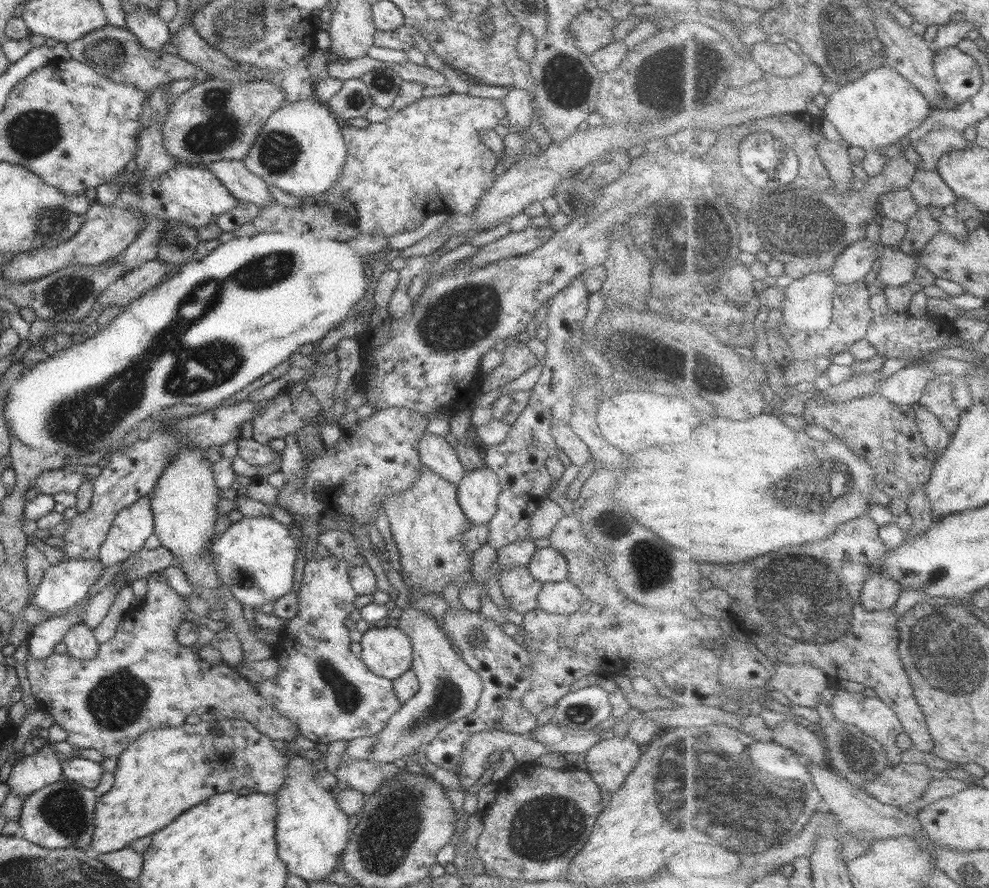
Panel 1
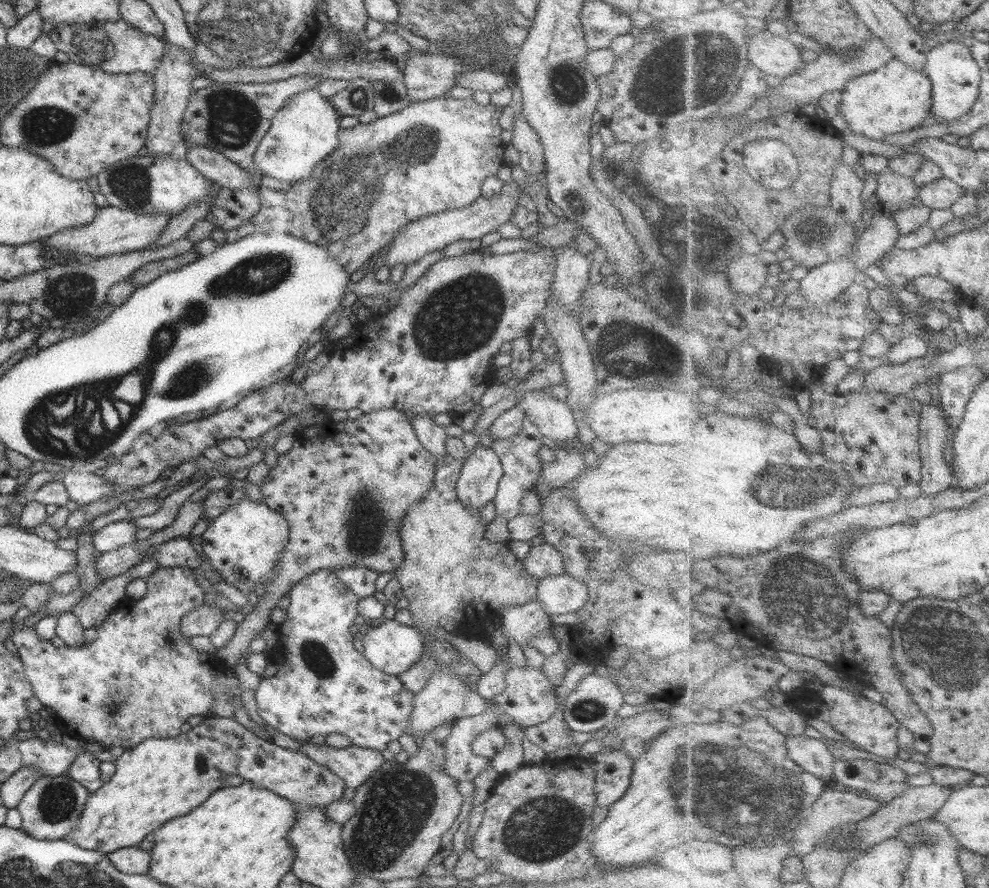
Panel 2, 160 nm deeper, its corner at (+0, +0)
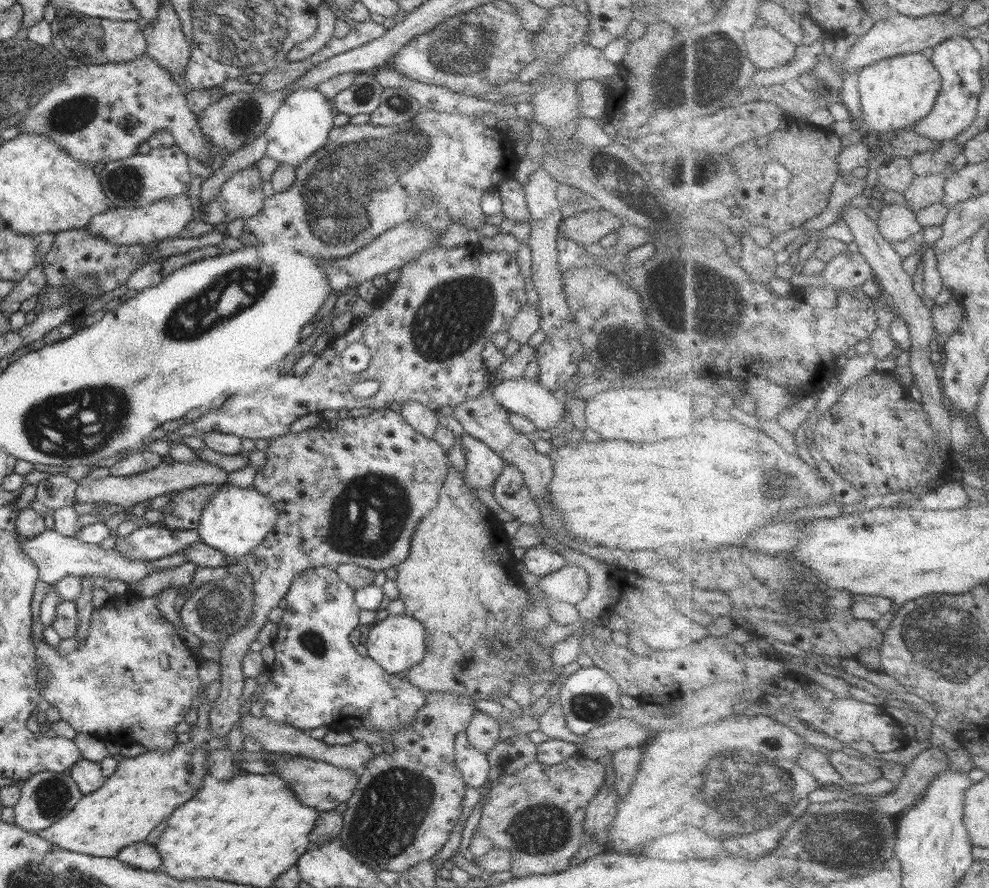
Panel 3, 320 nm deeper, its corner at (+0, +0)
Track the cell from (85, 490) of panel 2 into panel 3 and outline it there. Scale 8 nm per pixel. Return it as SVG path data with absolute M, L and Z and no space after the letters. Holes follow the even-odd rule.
M201 459L192 462L174 462L173 464L161 463L153 469L139 472L130 476L112 476L94 480L90 475L84 474L82 481L77 480L78 485L75 492L75 500L80 503L105 503L117 504L121 506L125 512L129 512L132 507L140 502L151 501L156 496L162 496L167 492L183 491L200 485L223 485L228 483L229 472L221 466L208 464Z

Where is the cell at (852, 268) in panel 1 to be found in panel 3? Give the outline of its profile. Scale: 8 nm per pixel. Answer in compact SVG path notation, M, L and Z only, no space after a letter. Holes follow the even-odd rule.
M902 204L886 206L880 213L881 216L877 222L879 229L882 236L892 244L906 241L923 230L922 224L916 218L916 211Z

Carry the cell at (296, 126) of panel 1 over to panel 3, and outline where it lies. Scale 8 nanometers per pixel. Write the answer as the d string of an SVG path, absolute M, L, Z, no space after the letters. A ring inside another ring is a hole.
M317 88L296 89L283 100L282 106L274 113L268 125L266 134L269 143L266 155L297 169L303 160L326 144L329 132L334 128L335 116L332 101Z

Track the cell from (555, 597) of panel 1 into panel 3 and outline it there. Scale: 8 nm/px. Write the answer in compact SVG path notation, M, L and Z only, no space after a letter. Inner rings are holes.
M567 565L539 578L538 584L551 600L577 605L589 591L589 574L584 568Z

